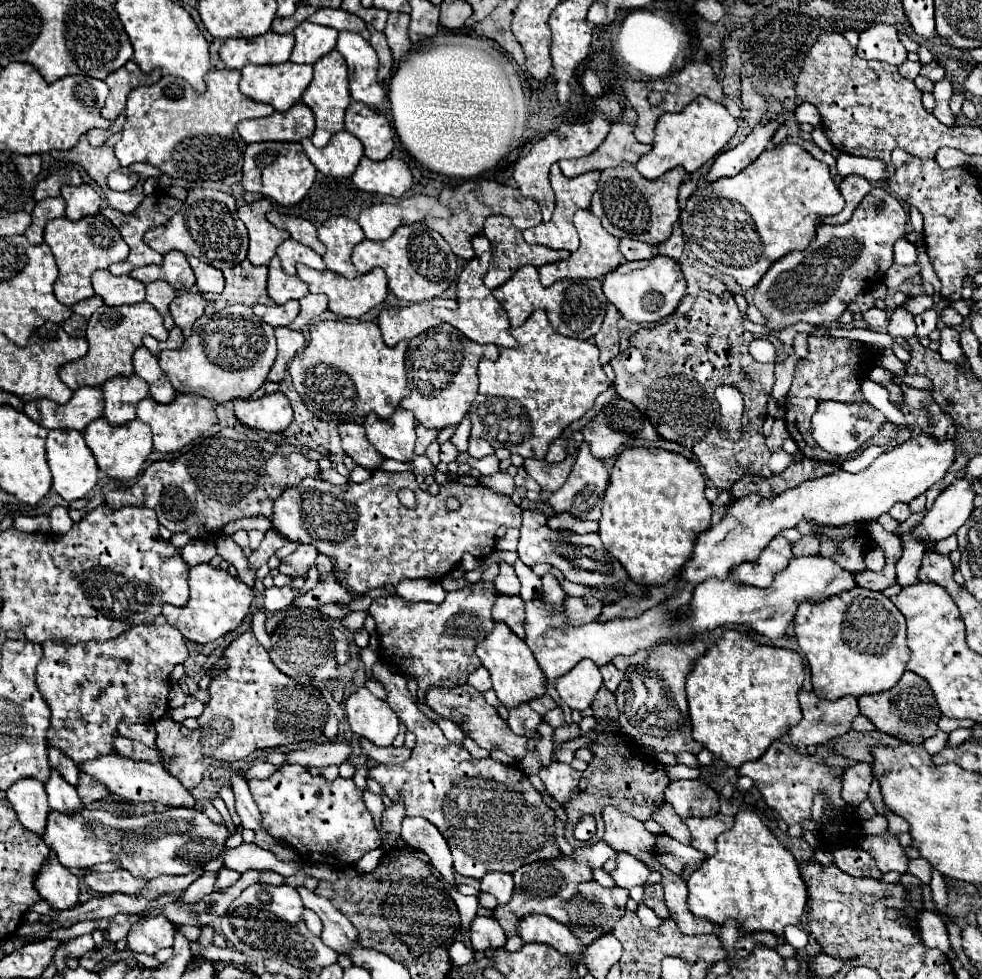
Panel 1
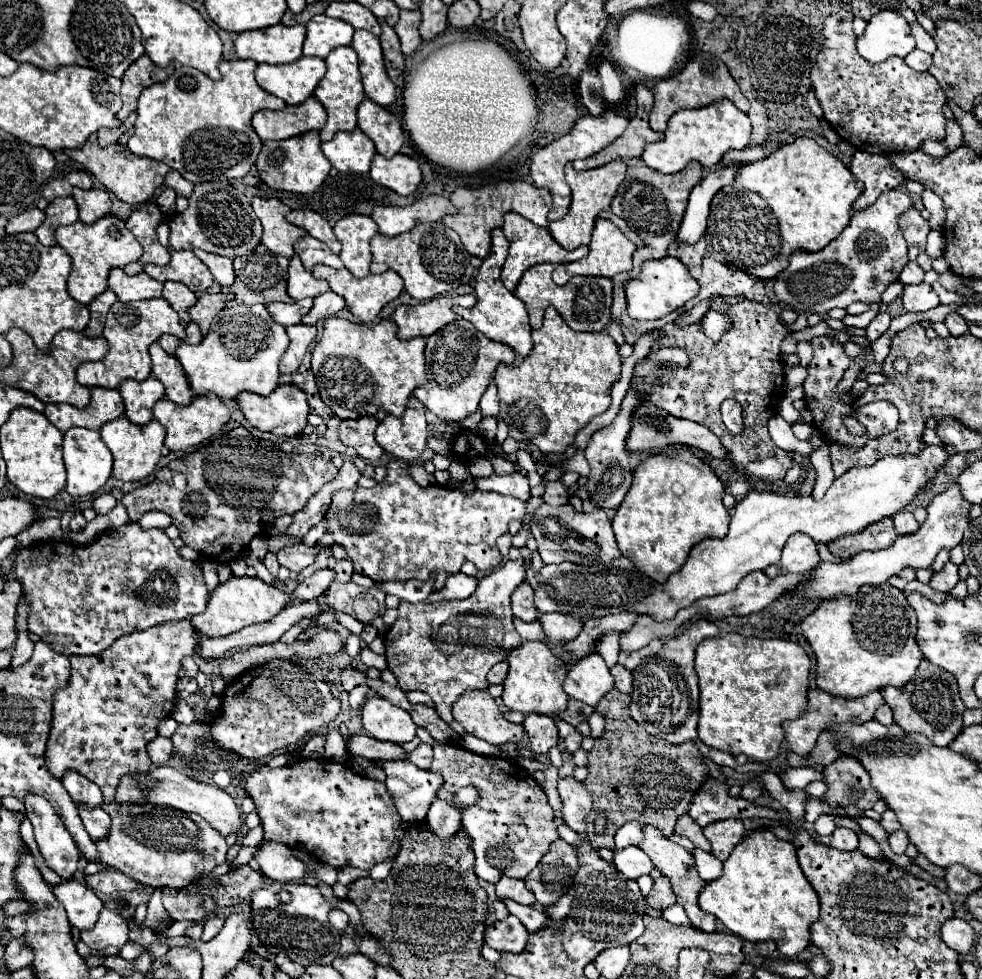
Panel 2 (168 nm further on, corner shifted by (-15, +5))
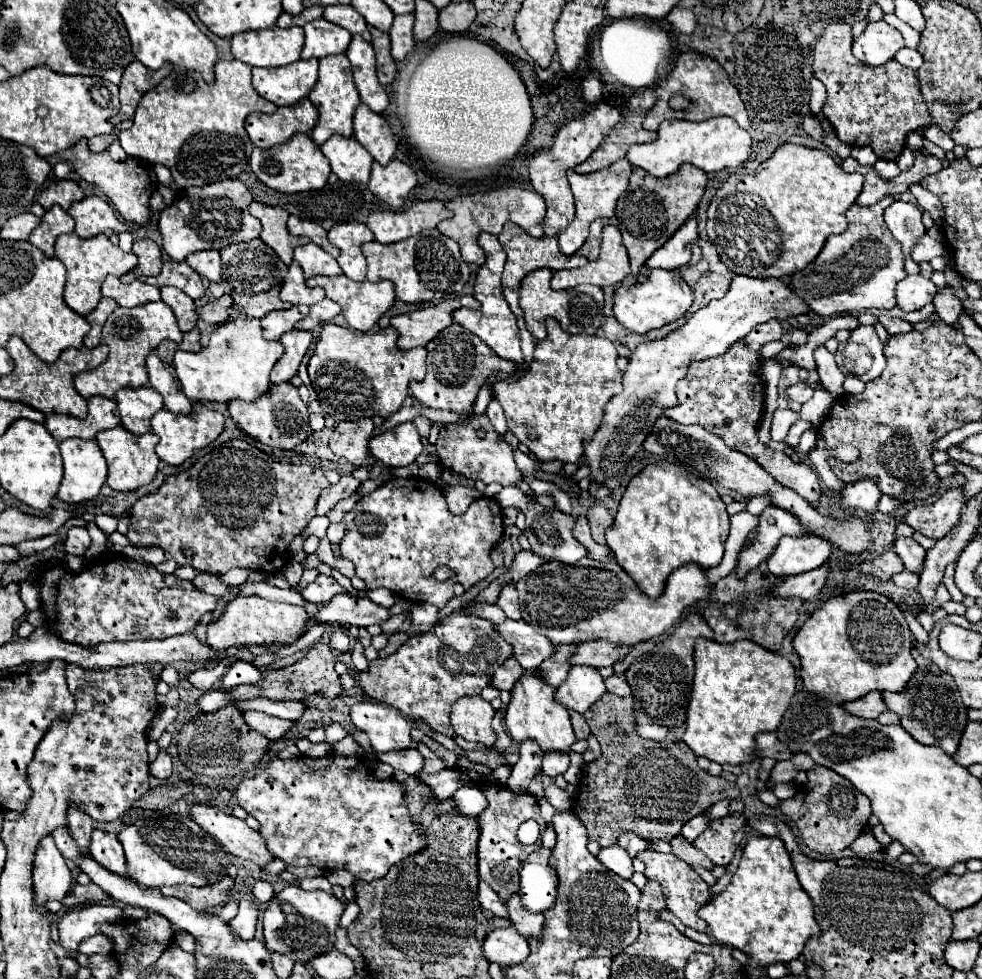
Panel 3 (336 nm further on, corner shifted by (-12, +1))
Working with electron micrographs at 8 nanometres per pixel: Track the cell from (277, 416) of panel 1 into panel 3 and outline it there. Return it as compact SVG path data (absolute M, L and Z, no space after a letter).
M290 382L284 384L272 384L268 392L254 402L244 402L244 400L230 400L228 402L228 412L236 426L244 430L250 438L278 448L278 450L292 450L300 442L304 442L310 436L310 424L308 424L308 408L298 396L298 388L292 386Z

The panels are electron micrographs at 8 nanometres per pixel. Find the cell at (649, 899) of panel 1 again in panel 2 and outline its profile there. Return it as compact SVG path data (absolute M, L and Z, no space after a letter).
M665 876L655 880L655 886L653 886L651 894L645 900L647 900L647 904L651 908L657 908L657 910L665 910L667 906L673 906L677 902L675 894L671 890L671 884L669 884L669 880Z

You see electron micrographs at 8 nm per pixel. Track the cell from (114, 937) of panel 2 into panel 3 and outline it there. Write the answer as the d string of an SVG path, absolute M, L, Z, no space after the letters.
M96 934L96 936L92 936L80 944L80 952L82 954L110 954L112 942L106 936Z

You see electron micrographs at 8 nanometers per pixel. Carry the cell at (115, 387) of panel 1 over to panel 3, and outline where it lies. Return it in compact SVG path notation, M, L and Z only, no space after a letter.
M150 386L118 390L116 404L120 410L122 426L136 436L146 434L150 430L150 418L164 408L162 396Z

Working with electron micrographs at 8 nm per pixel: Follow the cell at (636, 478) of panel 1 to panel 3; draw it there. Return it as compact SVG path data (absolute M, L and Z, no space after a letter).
M648 464L626 486L618 512L614 516L614 524L610 526L610 530L606 530L606 542L616 556L616 562L624 568L624 572L628 572L628 576L632 576L632 580L636 580L638 588L644 590L648 598L658 598L660 592L664 592L666 578L676 568L688 562L700 564L700 568L704 570L718 566L724 556L728 528L730 528L730 520L728 520L726 504L722 502L720 494L716 492L710 480L696 478L694 474L686 472L682 466L676 464L668 464L668 466Z

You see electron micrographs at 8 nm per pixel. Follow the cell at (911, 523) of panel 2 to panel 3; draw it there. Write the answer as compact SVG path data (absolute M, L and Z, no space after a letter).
M900 538L900 540L894 542L892 548L902 558L906 570L910 570L914 574L920 574L922 572L926 550L918 542L914 542L912 538Z

